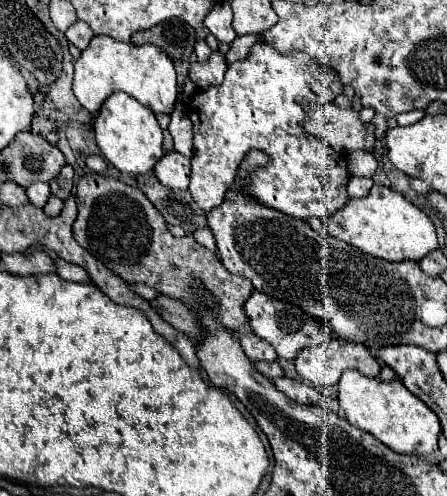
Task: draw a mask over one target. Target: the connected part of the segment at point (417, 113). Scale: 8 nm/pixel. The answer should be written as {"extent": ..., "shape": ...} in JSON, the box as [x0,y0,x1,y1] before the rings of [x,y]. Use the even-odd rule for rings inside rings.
{"extent":[395,109,425,125],"shape":[[[413,109],[413,111],[407,111],[407,113],[397,115],[395,119],[397,119],[397,123],[399,123],[399,125],[413,125],[413,123],[417,123],[423,115],[425,115],[425,111],[423,111],[423,109]]]}

